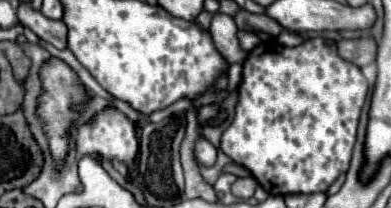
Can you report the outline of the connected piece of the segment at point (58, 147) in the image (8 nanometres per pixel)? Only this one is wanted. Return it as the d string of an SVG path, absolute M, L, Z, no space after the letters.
M53 58L49 64L45 64L41 68L41 78L45 84L45 94L39 98L39 116L45 122L45 132L49 136L49 144L51 144L51 152L55 156L57 162L63 160L63 156L67 154L67 138L65 138L65 128L71 124L71 120L75 120L75 112L71 112L71 104L85 100L87 96L83 94L81 86L79 86L79 76L75 74L75 70L71 70L63 60Z

